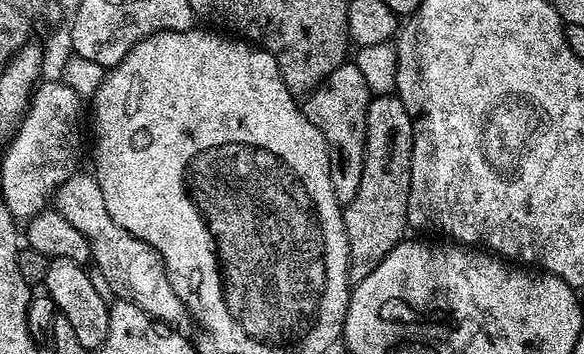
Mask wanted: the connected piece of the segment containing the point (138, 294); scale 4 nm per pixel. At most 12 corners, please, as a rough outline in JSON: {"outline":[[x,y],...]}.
{"outline":[[94,175],[53,197],[102,283],[168,326],[189,320],[149,242],[121,230]]}

